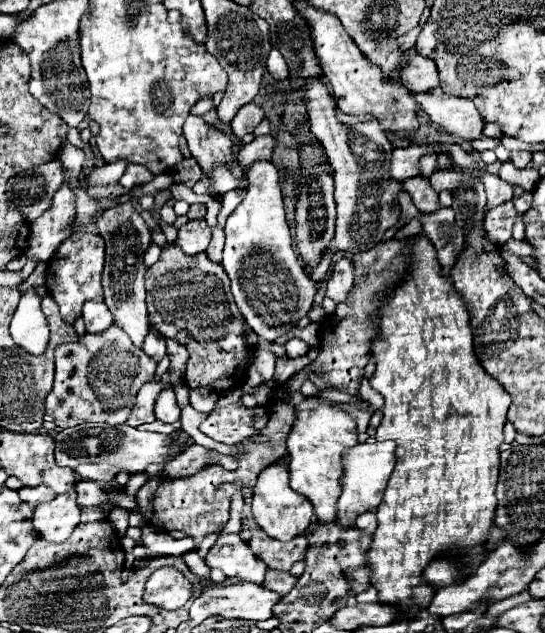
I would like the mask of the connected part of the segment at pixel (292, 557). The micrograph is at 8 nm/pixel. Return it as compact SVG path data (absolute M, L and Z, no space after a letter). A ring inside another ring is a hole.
M296 536L290 542L280 542L280 540L252 540L254 542L254 554L260 558L268 568L272 570L284 570L288 572L294 562L304 560L306 550L308 550L308 540L306 536Z

